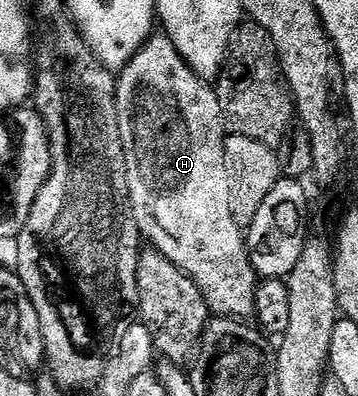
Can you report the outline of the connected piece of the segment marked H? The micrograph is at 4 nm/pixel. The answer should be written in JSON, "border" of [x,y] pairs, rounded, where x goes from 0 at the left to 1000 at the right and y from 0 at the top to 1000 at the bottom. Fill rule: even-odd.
{"border":[[[461,81],[433,83],[405,106],[369,141],[369,152],[327,189],[324,197],[324,280],[330,278],[330,338],[341,346],[341,389],[352,396],[352,470],[363,477],[363,520],[374,528],[374,561],[388,593],[422,624],[441,629],[461,652],[480,657],[492,677],[517,687],[534,707],[559,727],[559,737],[575,750],[575,763],[587,770],[589,785],[609,798],[645,798],[656,793],[665,803],[701,801],[709,793],[709,750],[721,735],[723,697],[709,682],[709,667],[698,654],[698,626],[690,593],[665,573],[665,561],[654,553],[654,470],[642,462],[642,419],[631,386],[631,351],[637,326],[620,311],[626,298],[626,268],[615,260],[615,240],[578,199],[561,197],[545,177],[531,169],[492,126],[492,111]]]}

